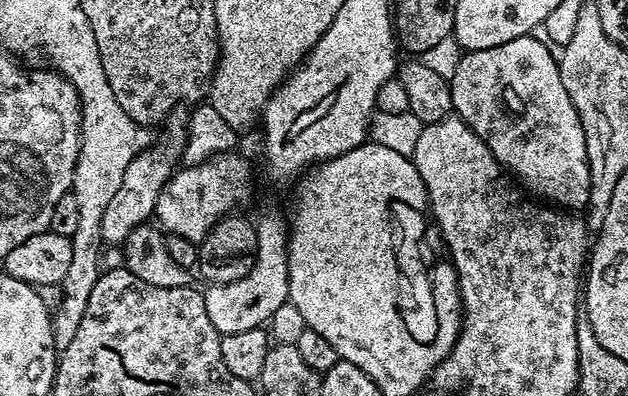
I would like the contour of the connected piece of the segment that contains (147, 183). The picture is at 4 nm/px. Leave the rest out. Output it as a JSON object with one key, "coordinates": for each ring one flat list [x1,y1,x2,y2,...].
{"coordinates":[[172,115,167,118,166,126,168,125,168,134,166,134,165,137,157,143,157,145,155,142,155,144,153,144,147,151,141,151,141,153,139,153,137,157,132,160,132,162,130,163,130,167,126,167,126,175,122,175,122,187,118,187,118,192,114,194,114,199,110,199,110,203,106,203,106,211,102,211,102,223,100,224,100,239,105,246,119,246,124,240,126,240,126,238,128,238,129,235,131,235,131,233,133,233,133,231,135,231,135,229,137,229,138,226,145,224,145,222,147,222,149,218,151,218,153,214,155,214,156,204,158,203,158,195,166,187,166,183,170,180,170,178,172,178,172,174,174,172,174,166,172,166,172,164,175,163,176,157,178,161,178,154,181,152,181,150,183,150,186,144,185,118,182,119,176,116,177,115]]}

